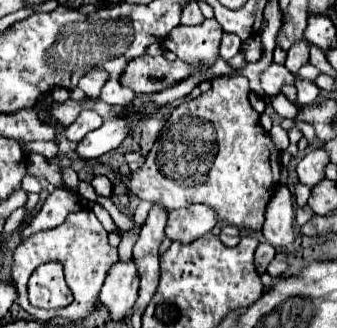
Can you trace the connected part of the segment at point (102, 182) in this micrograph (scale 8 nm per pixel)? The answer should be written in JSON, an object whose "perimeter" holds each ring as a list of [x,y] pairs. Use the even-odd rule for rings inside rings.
{"perimeter":[[[95,176],[93,178],[93,182],[91,182],[91,186],[95,188],[95,192],[97,194],[101,194],[101,196],[111,196],[111,192],[113,192],[113,186],[111,186],[111,182],[109,182],[109,178],[107,176]]]}

